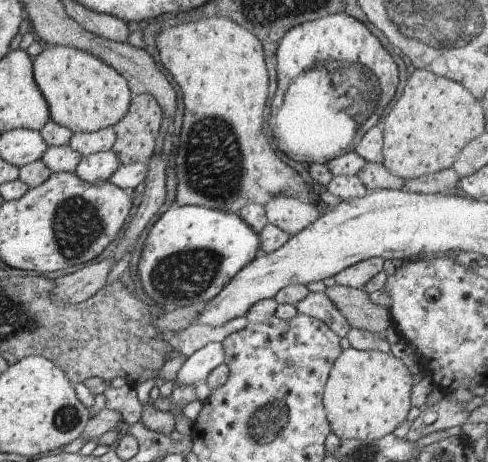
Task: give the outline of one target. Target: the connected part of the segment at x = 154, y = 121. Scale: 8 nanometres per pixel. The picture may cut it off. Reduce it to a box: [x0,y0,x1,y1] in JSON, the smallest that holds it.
[111,93,164,166]

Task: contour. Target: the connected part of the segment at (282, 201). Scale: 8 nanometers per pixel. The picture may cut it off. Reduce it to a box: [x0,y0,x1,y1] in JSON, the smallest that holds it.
[264,196,320,236]

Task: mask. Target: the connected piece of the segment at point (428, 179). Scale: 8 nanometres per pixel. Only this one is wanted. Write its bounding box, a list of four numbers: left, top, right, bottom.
[404,168,461,195]

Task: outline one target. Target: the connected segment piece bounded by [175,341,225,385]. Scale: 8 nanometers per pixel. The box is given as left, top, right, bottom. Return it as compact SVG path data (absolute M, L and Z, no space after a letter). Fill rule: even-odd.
M210 342L184 362L175 381L178 384L200 384L206 381L213 368L224 363L223 342Z

